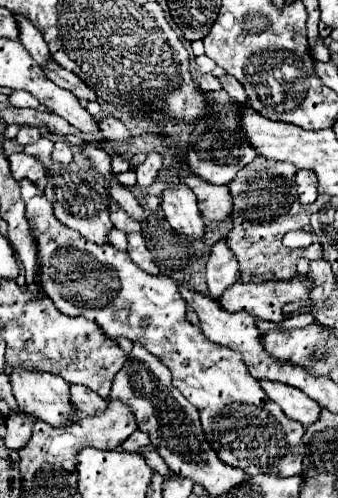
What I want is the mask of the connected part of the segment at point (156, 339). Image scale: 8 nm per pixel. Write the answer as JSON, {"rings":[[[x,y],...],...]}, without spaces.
{"rings":[[[25,179],[25,181],[19,181],[19,187],[21,187],[21,199],[25,203],[25,217],[29,221],[29,229],[37,245],[37,261],[41,267],[39,281],[45,295],[55,303],[55,307],[63,315],[85,317],[89,321],[95,321],[103,329],[105,337],[109,339],[127,337],[133,343],[139,343],[149,353],[153,353],[159,361],[163,361],[163,365],[167,365],[173,375],[173,385],[183,393],[185,399],[189,399],[197,407],[205,437],[213,445],[213,449],[219,453],[223,463],[241,467],[249,475],[257,475],[257,473],[269,473],[279,477],[303,475],[305,427],[285,417],[279,405],[269,401],[269,397],[265,397],[261,383],[255,377],[251,377],[239,353],[207,341],[201,329],[191,325],[185,319],[185,301],[181,299],[177,291],[175,279],[171,279],[169,275],[153,277],[141,271],[129,259],[127,253],[117,251],[113,245],[103,245],[103,247],[93,245],[85,237],[81,237],[77,231],[67,229],[65,225],[57,221],[57,217],[53,215],[53,205],[45,199],[43,191],[37,189],[37,185]]]}

